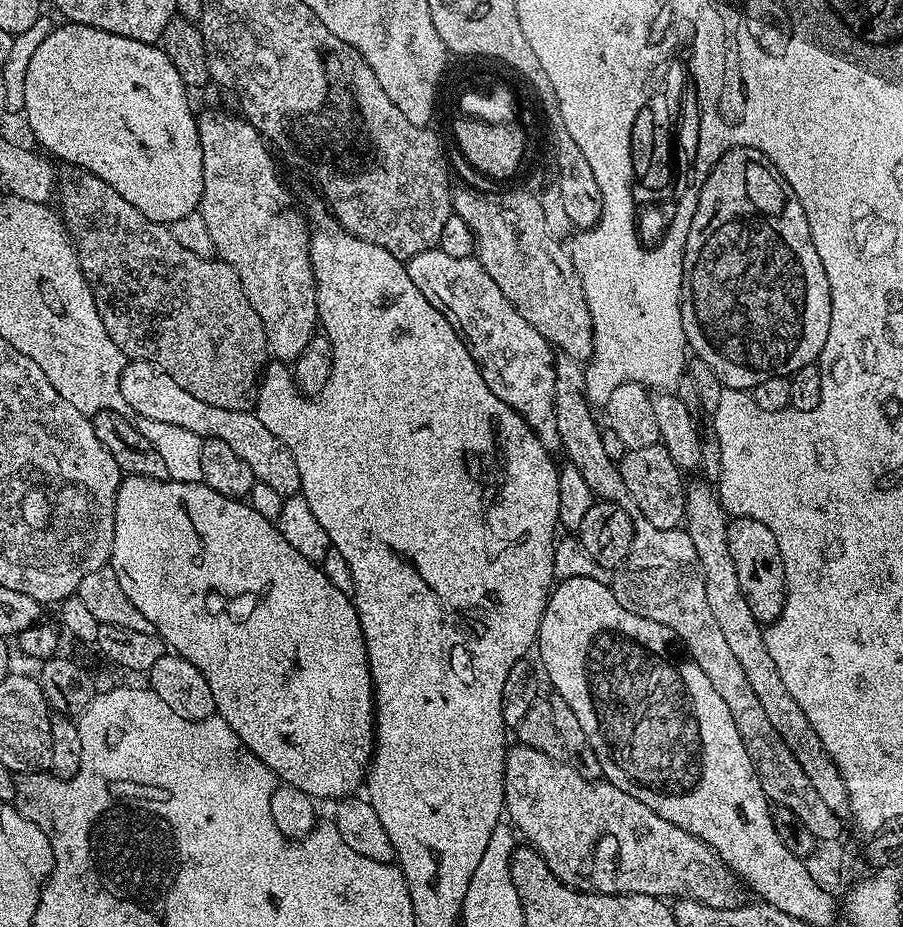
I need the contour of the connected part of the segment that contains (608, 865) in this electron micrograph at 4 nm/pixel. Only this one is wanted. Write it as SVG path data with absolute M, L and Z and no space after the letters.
M519 742L513 743L509 747L508 757L504 759L504 811L511 827L520 836L521 834L524 835L529 841L524 840L540 853L543 867L571 891L601 892L602 894L650 894L661 898L672 896L671 898L676 900L697 900L706 906L714 906L715 908L734 908L741 903L741 885L738 883L738 878L725 866L720 855L710 846L706 846L706 842L686 834L686 830L666 822L666 818L658 818L658 814L654 814L654 810L650 810L650 806L642 806L642 802L638 802L638 798L630 798L630 794L618 790L618 786L607 783L603 779L587 780L582 778L582 775L576 773L563 759L542 754L542 750L534 750Z

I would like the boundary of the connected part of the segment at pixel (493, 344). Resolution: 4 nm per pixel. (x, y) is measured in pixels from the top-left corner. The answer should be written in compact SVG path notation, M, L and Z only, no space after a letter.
M439 247L414 254L406 261L410 282L418 286L422 298L450 322L454 334L466 346L470 358L478 366L486 386L513 408L534 430L534 434L549 450L561 447L558 422L554 414L554 378L557 353L546 337L538 334L518 310L498 290L494 278L486 274L479 260L472 256L450 258Z

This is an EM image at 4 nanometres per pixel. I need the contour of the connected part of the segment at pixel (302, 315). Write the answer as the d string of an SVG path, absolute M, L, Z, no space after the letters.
M202 111L197 115L198 138L202 146L202 198L200 199L198 210L206 222L206 227L210 230L210 238L214 241L214 246L216 247L216 256L221 260L225 260L234 270L234 274L238 274L238 278L242 282L242 290L246 290L246 298L250 298L250 306L254 306L254 310L258 310L258 318L262 318L262 326L266 330L266 338L268 339L269 353L277 361L295 362L298 354L302 354L302 350L306 350L306 342L310 342L310 338L317 335L318 332L316 283L314 282L314 270L312 269L310 254L308 253L310 224L306 219L305 213L303 216L296 209L296 204L292 201L292 196L288 193L287 186L280 181L280 176L276 173L276 164L272 161L273 153L270 151L264 137L260 135L260 131L250 121L241 118L239 115L236 116L231 116L228 112L203 113Z

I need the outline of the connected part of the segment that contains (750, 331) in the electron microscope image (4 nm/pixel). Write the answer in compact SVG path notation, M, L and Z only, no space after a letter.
M731 148L710 170L706 182L698 190L698 206L694 210L694 218L690 222L690 234L686 238L684 251L684 269L682 270L682 290L680 291L680 313L682 314L682 330L687 347L694 351L695 359L706 362L710 370L720 379L721 385L728 390L750 390L758 386L758 382L766 382L766 378L775 376L791 377L792 373L802 370L802 366L817 363L822 346L826 346L826 338L830 334L830 282L826 282L826 270L822 270L822 258L818 258L818 250L814 250L814 242L810 238L810 226L806 222L806 210L802 210L802 202L798 202L795 194L784 183L779 170L772 167L768 157L753 148Z

